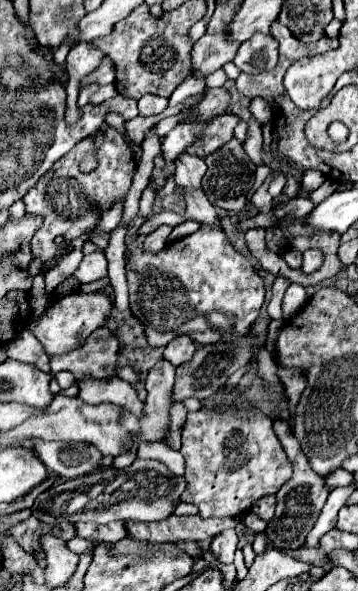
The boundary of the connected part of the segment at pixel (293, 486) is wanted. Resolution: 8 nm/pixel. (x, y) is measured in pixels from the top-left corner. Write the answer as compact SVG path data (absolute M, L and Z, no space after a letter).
M274 420L274 432L278 436L278 440L282 442L290 462L292 462L292 468L294 468L294 474L292 478L276 492L276 514L274 514L274 520L268 522L266 526L266 536L268 536L268 542L272 546L276 546L278 550L288 550L288 548L302 548L304 542L306 542L306 536L310 534L310 530L314 528L318 516L320 516L320 510L330 494L330 486L326 484L326 478L322 478L320 474L316 474L310 464L308 464L308 458L302 454L300 450L300 444L296 444L296 438L288 432L288 424L282 422L282 420Z

